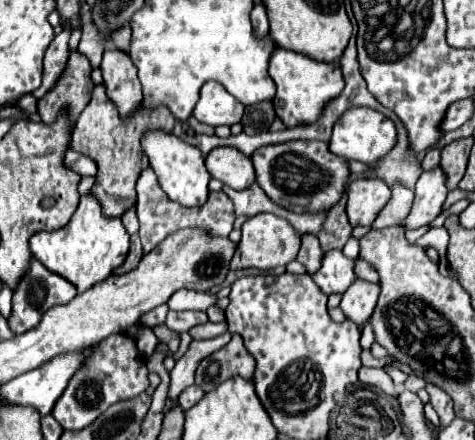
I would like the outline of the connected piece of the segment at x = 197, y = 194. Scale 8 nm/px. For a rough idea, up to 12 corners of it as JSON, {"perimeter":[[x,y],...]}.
{"perimeter":[[147,132],[143,152],[165,194],[203,206],[209,172],[191,144]]}

